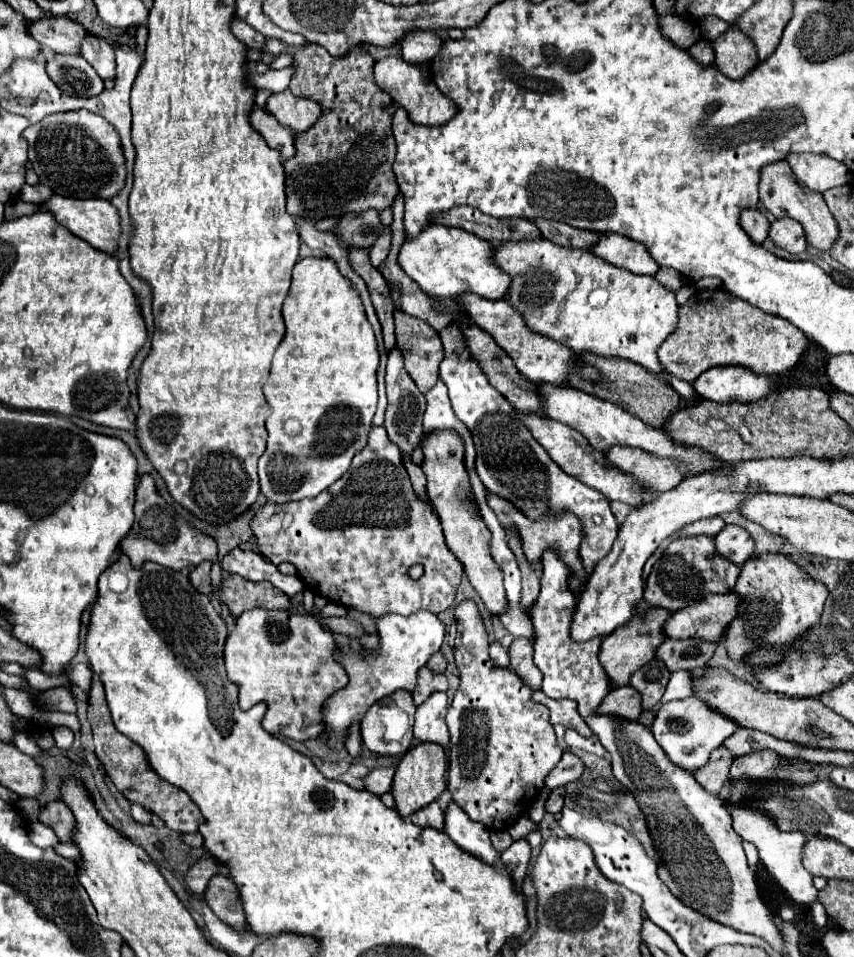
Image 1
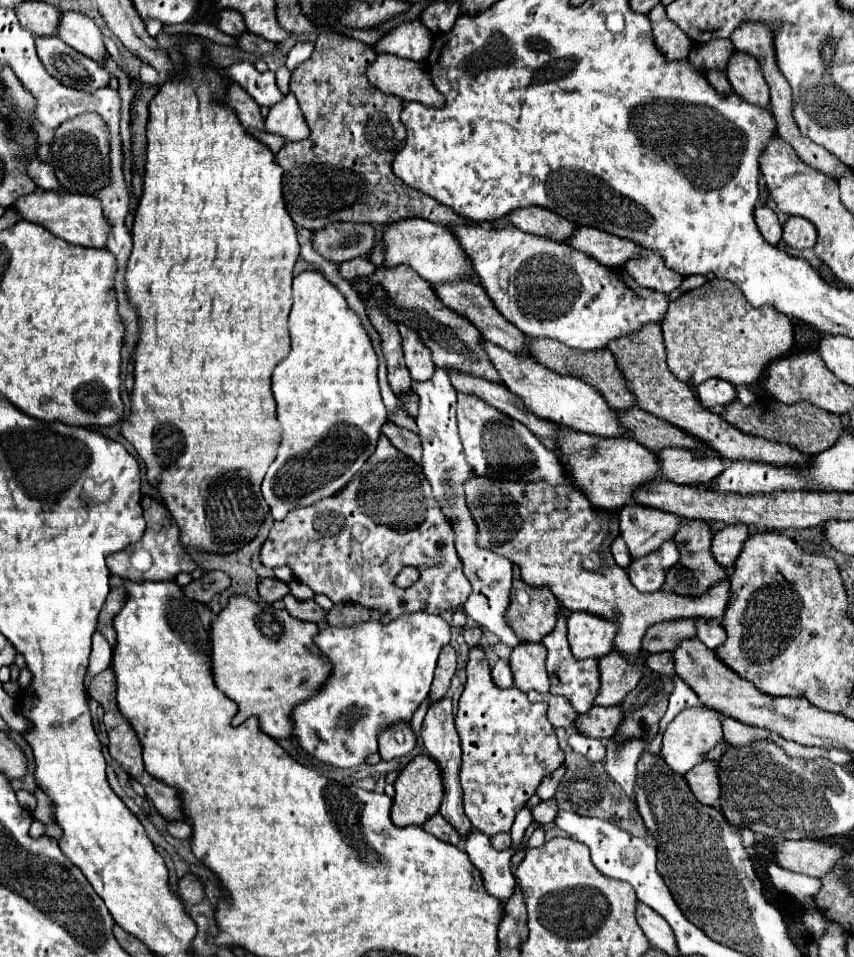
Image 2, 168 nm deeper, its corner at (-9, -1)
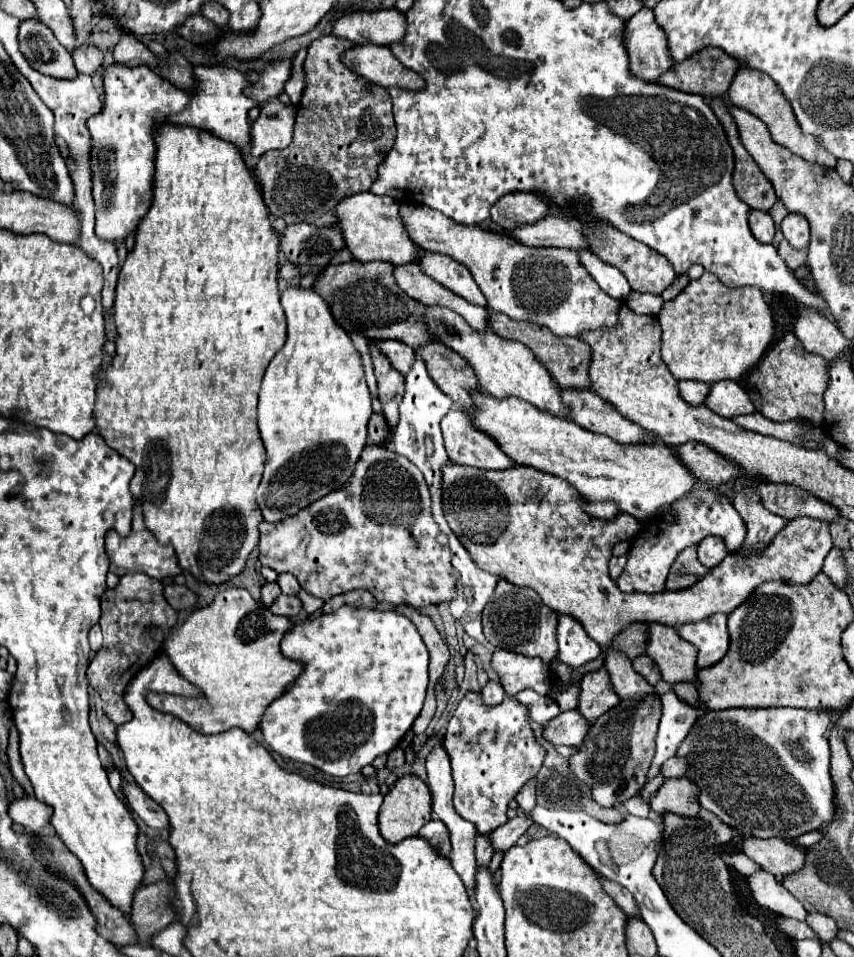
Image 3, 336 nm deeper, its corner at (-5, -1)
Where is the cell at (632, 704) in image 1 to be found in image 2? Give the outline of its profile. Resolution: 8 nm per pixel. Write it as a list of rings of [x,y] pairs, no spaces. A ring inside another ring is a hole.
[[[594,706],[590,712],[580,714],[576,720],[578,732],[592,738],[612,738],[614,728],[622,722],[622,706]]]

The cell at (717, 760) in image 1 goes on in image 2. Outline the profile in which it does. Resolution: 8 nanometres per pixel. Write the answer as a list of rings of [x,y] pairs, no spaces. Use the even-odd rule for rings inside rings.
[[[706,760],[694,766],[684,778],[688,780],[692,792],[702,804],[716,806],[718,804],[718,772],[714,772],[714,760]]]

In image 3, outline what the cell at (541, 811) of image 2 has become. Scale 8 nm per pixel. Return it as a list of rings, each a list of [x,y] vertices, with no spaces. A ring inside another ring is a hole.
[[[518,814],[514,820],[508,820],[504,826],[498,826],[494,832],[486,834],[490,844],[494,844],[494,852],[506,852],[510,846],[516,844],[516,840],[532,826],[532,820],[526,818],[526,814]]]

